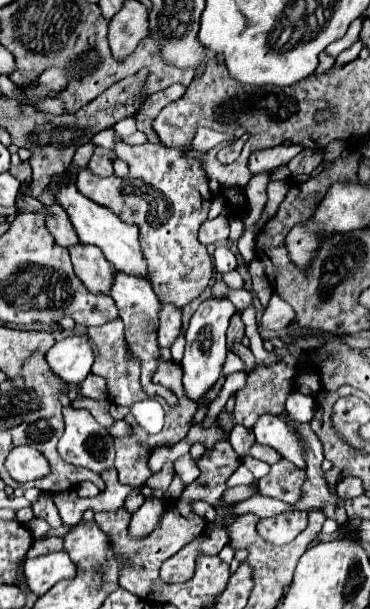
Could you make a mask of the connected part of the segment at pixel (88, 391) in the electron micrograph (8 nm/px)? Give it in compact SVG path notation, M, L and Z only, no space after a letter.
M90 373L82 383L80 383L80 397L88 397L88 399L108 399L108 387L106 387L106 379L100 375Z

